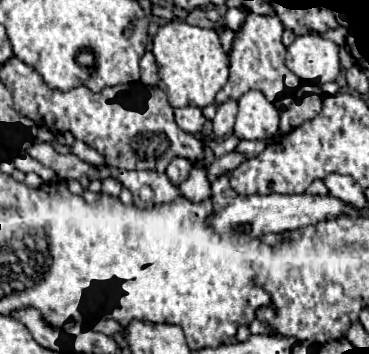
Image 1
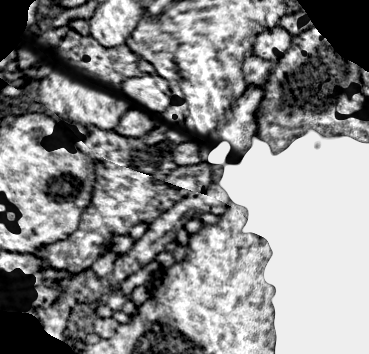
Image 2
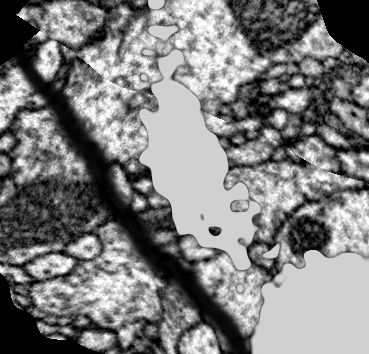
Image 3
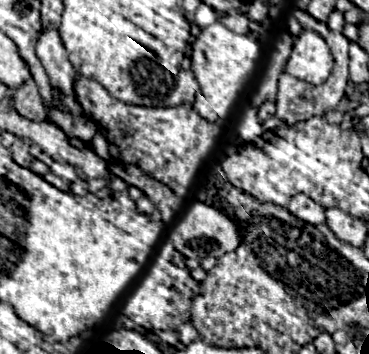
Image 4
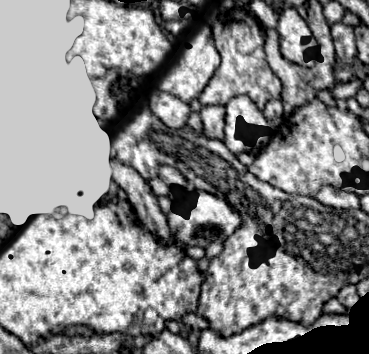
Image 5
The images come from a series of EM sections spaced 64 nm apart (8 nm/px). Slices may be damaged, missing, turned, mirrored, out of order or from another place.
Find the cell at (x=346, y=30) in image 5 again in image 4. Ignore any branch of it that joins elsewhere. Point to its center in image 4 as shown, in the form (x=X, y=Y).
(x=358, y=73)

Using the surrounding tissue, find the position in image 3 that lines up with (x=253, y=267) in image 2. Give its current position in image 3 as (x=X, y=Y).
(x=153, y=75)

